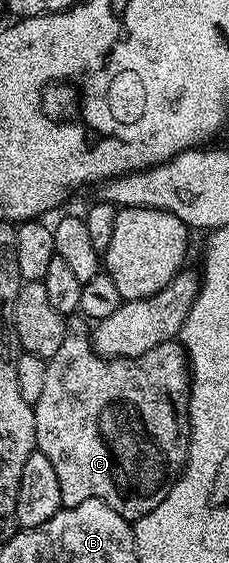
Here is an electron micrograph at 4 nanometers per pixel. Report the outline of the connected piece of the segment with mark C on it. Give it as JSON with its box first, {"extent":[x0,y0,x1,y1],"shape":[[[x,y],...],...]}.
{"extent":[33,330,191,521],"shape":[[[68,330],[65,341],[61,341],[61,349],[57,349],[57,353],[53,353],[53,357],[47,360],[45,386],[40,399],[33,404],[35,408],[35,446],[41,453],[45,453],[45,457],[49,457],[49,462],[53,464],[53,469],[57,472],[63,507],[76,507],[81,505],[81,501],[99,499],[105,505],[109,505],[109,509],[113,509],[128,521],[139,519],[145,513],[149,513],[149,509],[157,509],[157,505],[165,501],[169,489],[173,489],[173,485],[183,474],[183,466],[187,463],[189,442],[187,406],[190,400],[191,369],[187,361],[187,352],[178,342],[162,343],[149,349],[149,353],[141,353],[132,359],[109,359],[96,351],[92,336],[88,332],[86,335],[83,331]]]}

